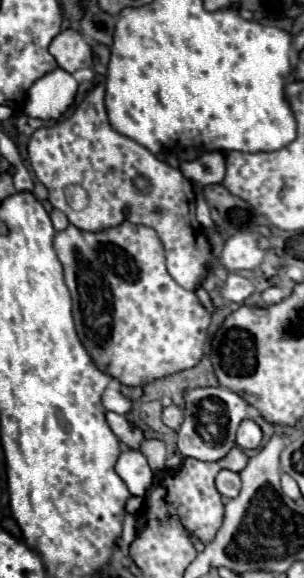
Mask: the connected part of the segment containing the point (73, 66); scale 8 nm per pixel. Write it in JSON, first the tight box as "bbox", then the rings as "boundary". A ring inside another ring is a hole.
{"bbox":[50,28,92,74],"boundary":[[[76,28],[62,30],[52,40],[50,54],[56,58],[58,66],[70,74],[92,66],[92,48]]]}

